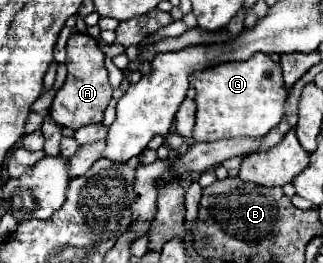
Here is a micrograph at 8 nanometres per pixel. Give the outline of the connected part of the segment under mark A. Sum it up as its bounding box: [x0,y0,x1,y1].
[50,32,112,130]

